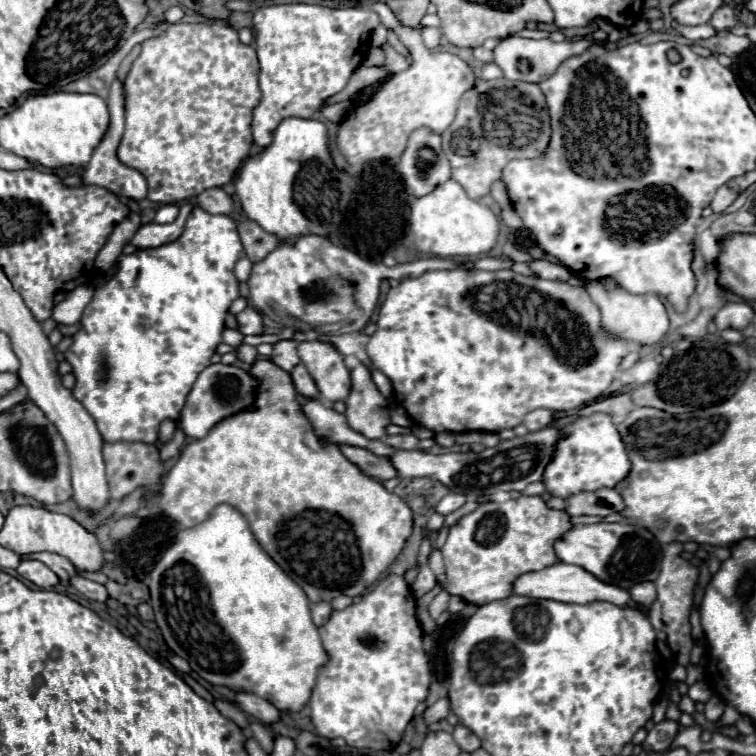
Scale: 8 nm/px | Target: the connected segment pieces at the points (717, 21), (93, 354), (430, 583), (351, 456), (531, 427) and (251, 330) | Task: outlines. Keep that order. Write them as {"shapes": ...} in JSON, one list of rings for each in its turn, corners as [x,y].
{"shapes":[[[[720,5],[716,11],[714,11],[714,15],[712,15],[712,19],[710,19],[710,25],[720,33],[720,35],[724,35],[730,27],[736,27],[738,25],[738,21],[736,21],[736,17],[734,17],[734,9],[730,7],[730,5]]],[[[194,207],[176,241],[158,249],[138,249],[132,255],[122,255],[118,259],[118,273],[96,289],[64,357],[76,377],[72,395],[94,417],[106,443],[156,443],[162,421],[172,419],[178,423],[192,383],[210,365],[210,357],[222,341],[228,307],[238,297],[234,263],[242,255],[244,249],[234,219],[228,215],[210,215]]],[[[428,565],[420,567],[418,577],[416,577],[414,585],[412,585],[414,595],[416,595],[416,597],[422,597],[422,595],[424,595],[424,593],[428,593],[428,591],[430,591],[434,585],[436,585],[436,575],[432,573],[432,569],[430,569]]],[[[342,445],[340,451],[344,453],[344,457],[348,461],[352,461],[364,475],[376,479],[376,481],[386,481],[396,477],[396,469],[392,467],[392,463],[388,463],[388,459],[384,457],[376,457],[366,449],[360,447],[350,447],[350,445]]],[[[534,409],[524,417],[524,425],[528,431],[540,431],[554,419],[554,411],[550,409]]],[[[246,307],[236,315],[238,331],[242,335],[262,335],[262,315],[254,307]]]]}

